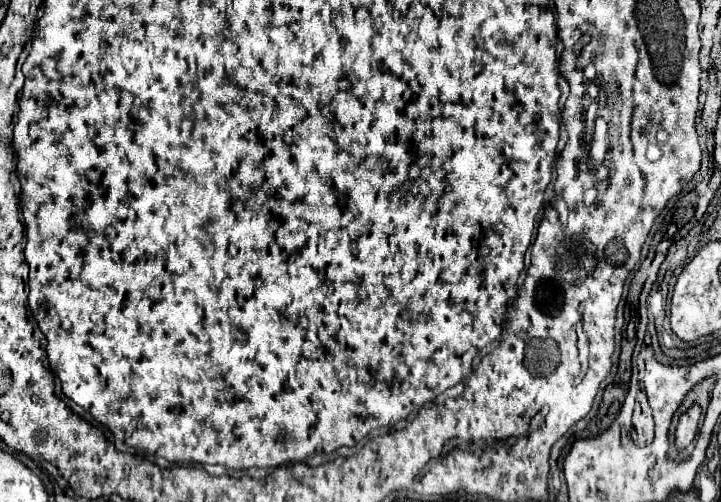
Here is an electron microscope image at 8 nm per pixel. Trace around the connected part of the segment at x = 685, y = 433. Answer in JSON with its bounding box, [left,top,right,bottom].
[677,406,699,448]

